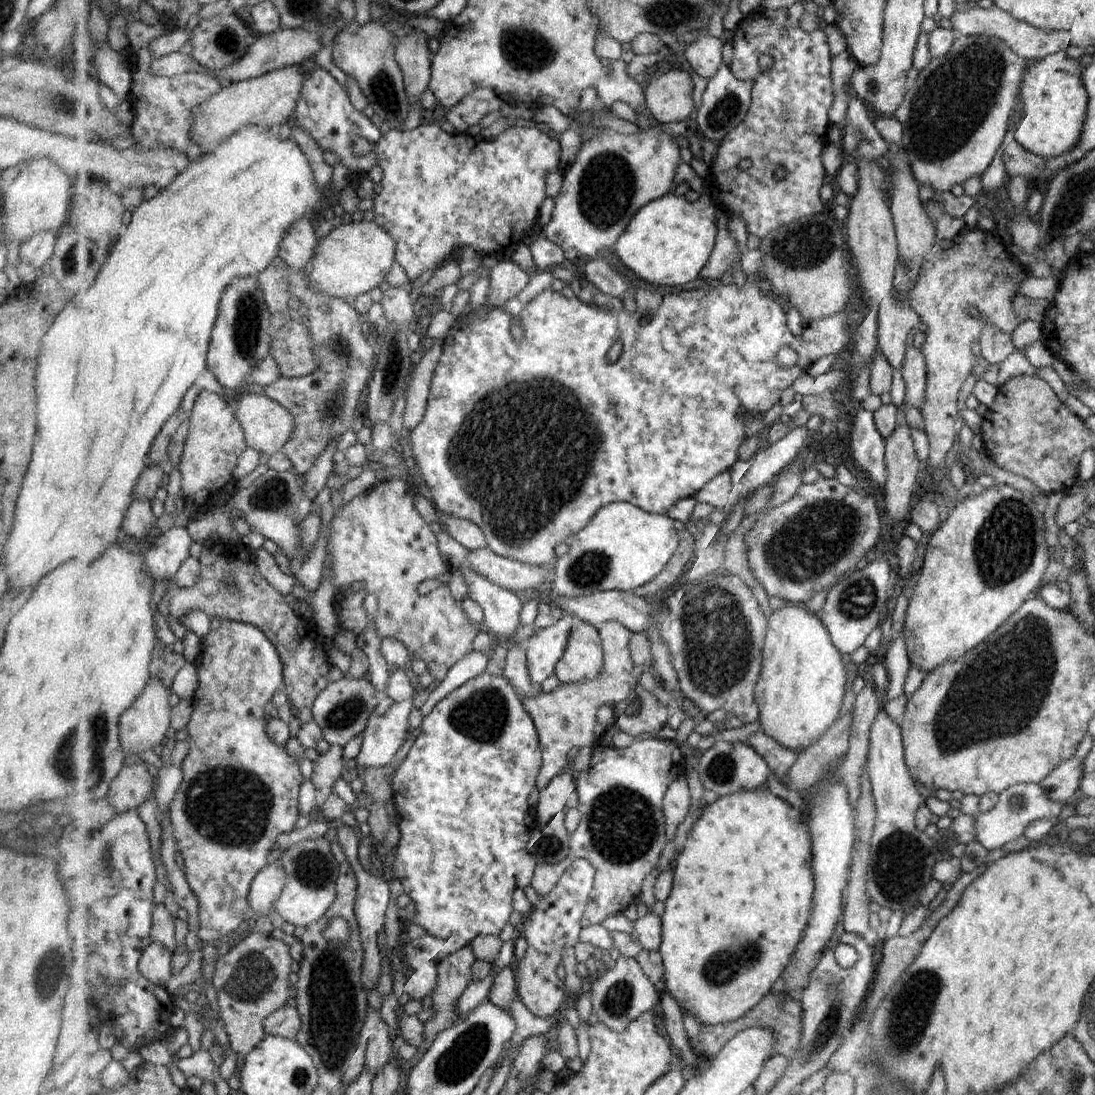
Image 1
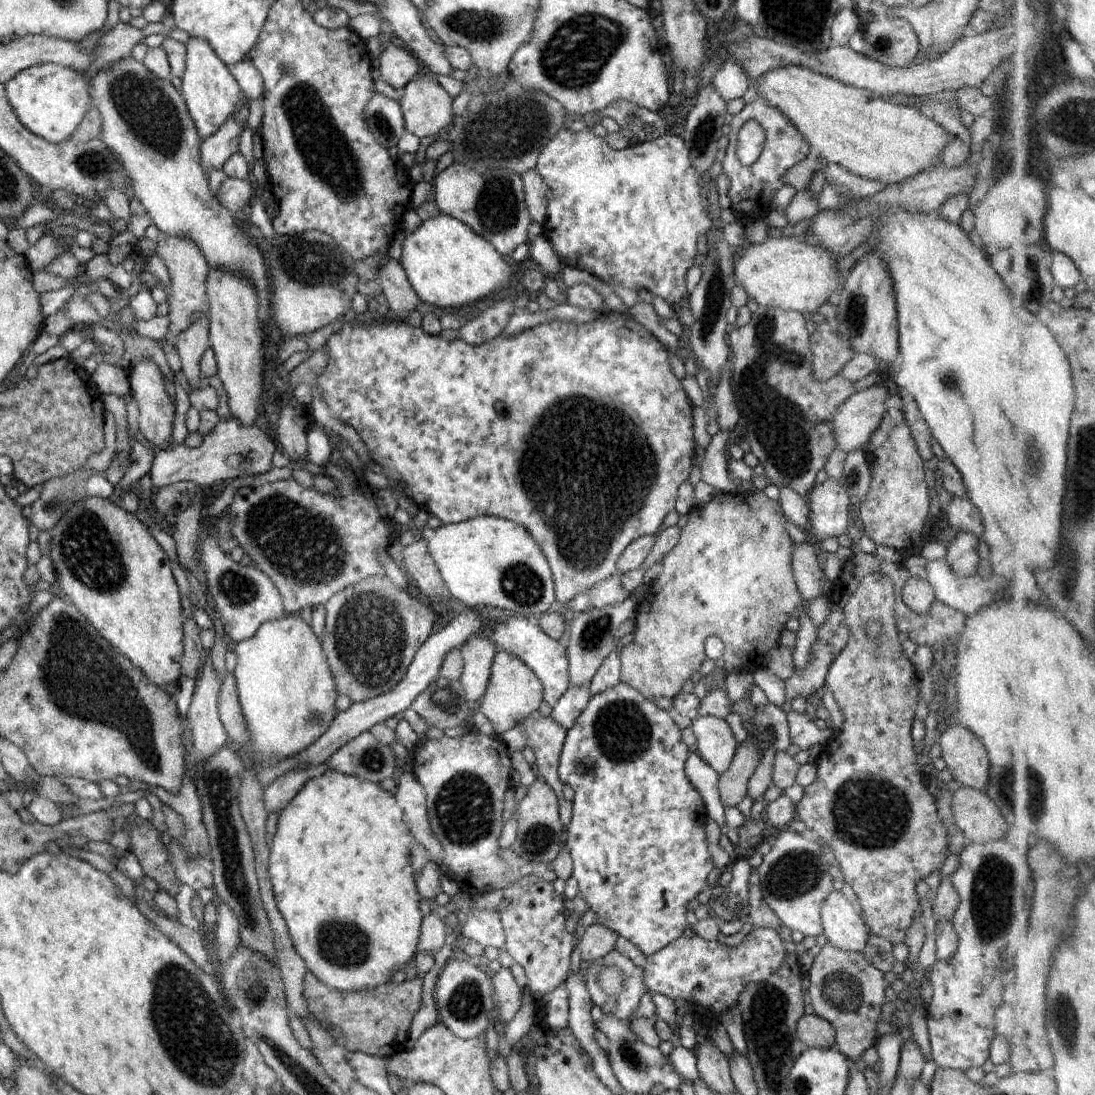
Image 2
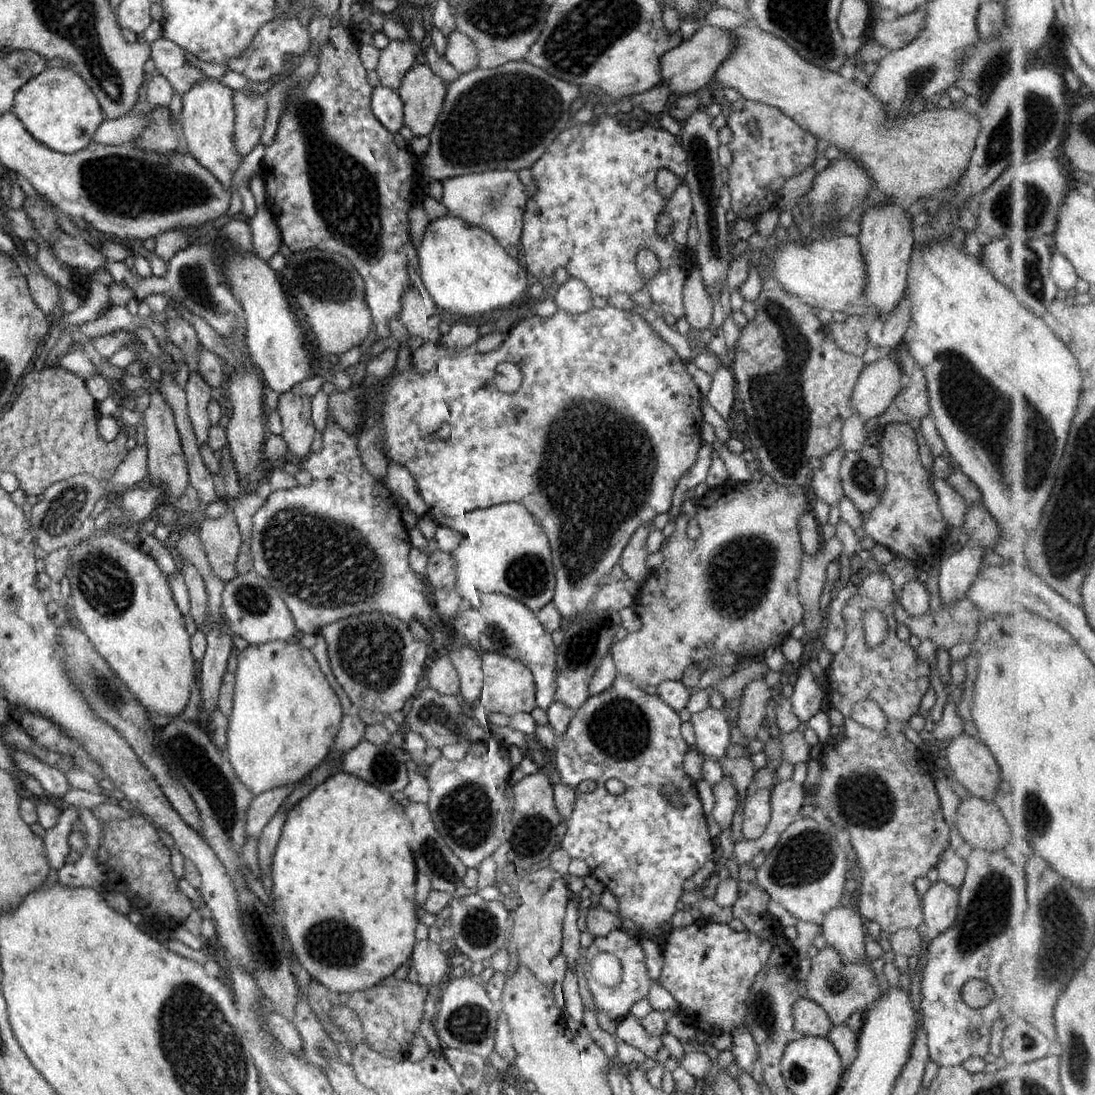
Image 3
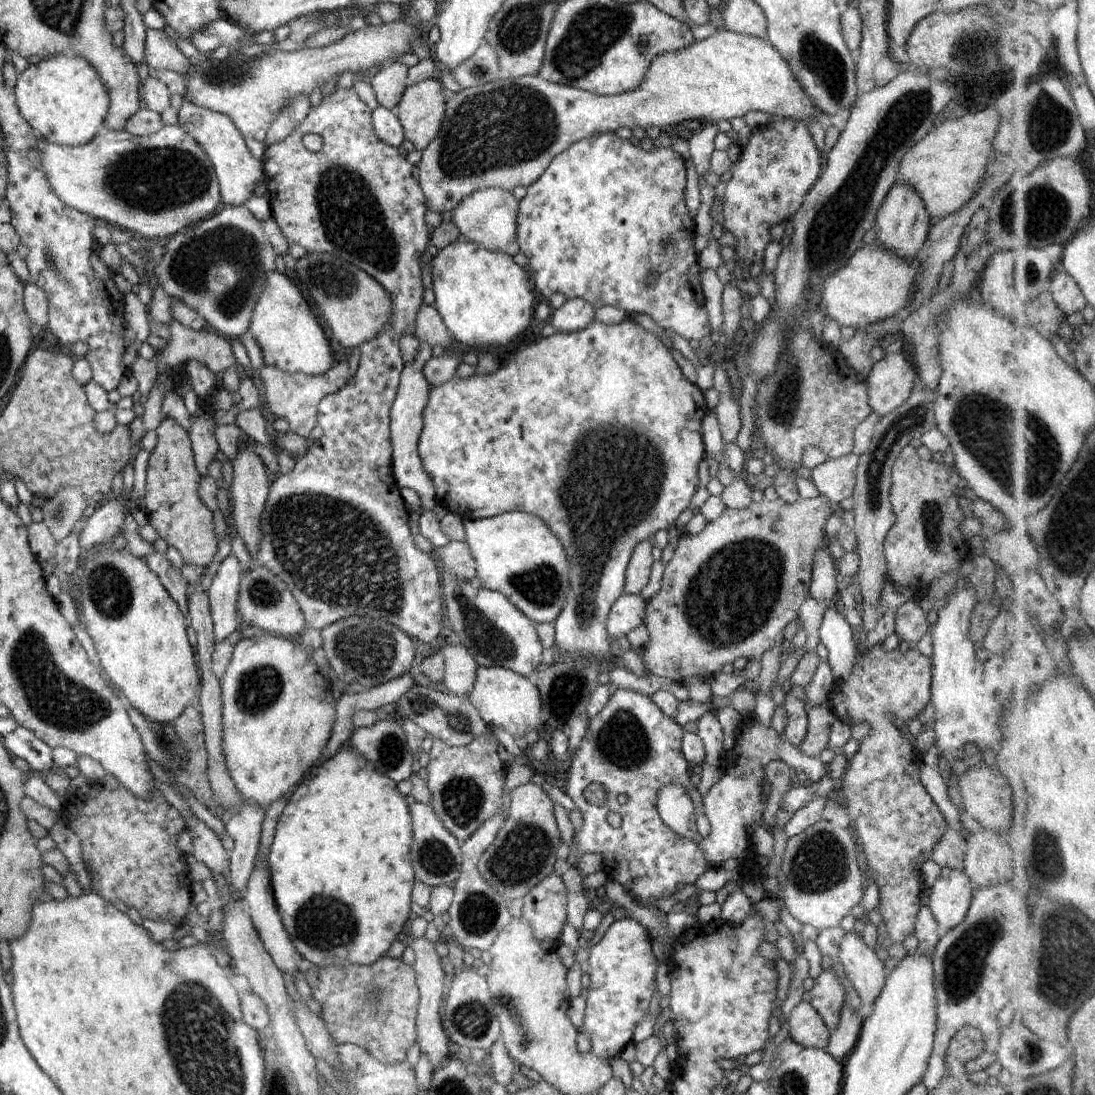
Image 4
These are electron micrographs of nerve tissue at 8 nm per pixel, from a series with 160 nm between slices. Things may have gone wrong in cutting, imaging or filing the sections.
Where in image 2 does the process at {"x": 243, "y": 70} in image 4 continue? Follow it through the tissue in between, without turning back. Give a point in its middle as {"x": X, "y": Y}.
{"x": 215, "y": 151}

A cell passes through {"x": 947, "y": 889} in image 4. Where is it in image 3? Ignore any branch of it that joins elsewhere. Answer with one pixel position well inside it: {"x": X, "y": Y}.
{"x": 941, "y": 902}

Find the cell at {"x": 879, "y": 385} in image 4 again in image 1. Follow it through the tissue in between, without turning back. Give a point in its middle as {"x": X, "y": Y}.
{"x": 266, "y": 427}

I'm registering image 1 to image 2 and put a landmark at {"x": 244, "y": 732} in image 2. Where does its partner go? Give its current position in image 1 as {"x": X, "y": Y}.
{"x": 843, "y": 742}

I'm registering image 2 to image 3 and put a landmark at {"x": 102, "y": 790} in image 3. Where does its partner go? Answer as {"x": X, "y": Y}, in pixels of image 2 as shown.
{"x": 100, "y": 779}

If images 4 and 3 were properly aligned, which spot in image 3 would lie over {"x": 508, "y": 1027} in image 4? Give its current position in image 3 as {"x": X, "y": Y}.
{"x": 510, "y": 1038}

